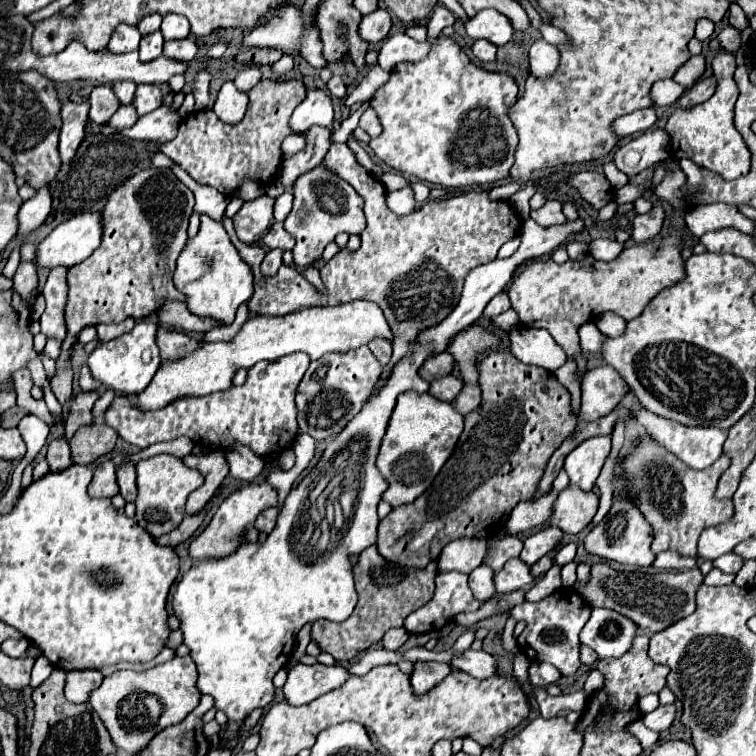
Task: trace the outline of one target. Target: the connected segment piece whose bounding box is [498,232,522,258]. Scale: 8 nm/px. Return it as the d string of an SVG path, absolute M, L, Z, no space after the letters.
M518 232L512 240L508 240L508 242L500 248L498 256L500 256L500 258L502 258L502 256L504 256L504 258L506 258L506 256L512 256L512 254L514 254L514 250L520 246L520 240L522 240L522 232Z

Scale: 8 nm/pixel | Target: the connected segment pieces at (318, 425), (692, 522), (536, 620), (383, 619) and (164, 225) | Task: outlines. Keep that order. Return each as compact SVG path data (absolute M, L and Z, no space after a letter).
M360 346L360 350L352 350L348 354L326 354L324 358L310 362L296 394L300 430L316 440L340 434L344 426L362 410L364 398L372 392L380 372L382 366L368 346Z
M642 436L640 444L632 450L632 454L624 460L622 468L626 470L626 480L616 482L614 496L622 490L622 486L636 498L636 504L640 506L642 514L648 516L648 522L654 530L654 542L652 552L664 552L674 550L680 556L698 556L698 538L700 532L708 526L716 526L720 522L728 522L734 514L732 500L716 500L714 490L718 484L718 478L722 472L730 466L728 456L720 456L710 470L696 472L688 466L684 466L674 454L658 446L656 440Z
M558 588L554 594L540 602L518 604L510 610L510 618L514 618L516 622L526 622L526 628L520 634L518 642L520 650L528 656L528 660L550 662L562 672L562 676L572 676L580 668L578 634L590 618L590 606L572 588Z
M376 546L366 548L358 562L354 564L354 580L358 592L358 604L352 616L344 622L328 622L318 620L312 624L312 640L320 644L320 648L334 656L336 662L348 662L356 658L360 652L368 650L372 644L380 642L388 628L396 628L404 624L404 618L424 606L434 594L434 576L436 562L430 562L424 570L408 570L396 564L386 562Z
M144 168L118 186L104 206L104 242L94 254L68 270L68 334L62 354L76 342L84 326L122 322L126 316L144 318L164 306L166 300L184 302L186 296L174 286L174 258L188 240L188 218L194 210L194 194L170 168Z

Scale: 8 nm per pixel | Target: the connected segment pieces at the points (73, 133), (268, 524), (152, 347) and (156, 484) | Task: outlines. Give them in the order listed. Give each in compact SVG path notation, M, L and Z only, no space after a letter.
M88 100L82 104L66 102L62 106L62 132L60 132L60 160L62 164L70 164L76 156L80 142L84 140L84 126L88 120Z
M268 508L268 510L264 510L260 516L258 516L258 520L256 520L256 528L260 530L260 532L272 532L274 530L274 526L276 526L276 520L278 520L278 514L280 514L280 510L278 508Z
M136 322L136 326L126 332L124 336L102 342L94 348L94 352L88 356L88 368L92 376L102 382L106 388L112 388L116 394L138 394L142 392L152 376L156 374L160 366L160 356L158 356L158 346L154 340L156 334L156 324L154 322Z
M158 454L154 458L140 460L136 464L136 474L138 474L136 522L142 528L146 528L154 538L168 534L182 522L188 494L194 492L204 482L204 478L198 470L188 468L180 458L176 458L172 454Z

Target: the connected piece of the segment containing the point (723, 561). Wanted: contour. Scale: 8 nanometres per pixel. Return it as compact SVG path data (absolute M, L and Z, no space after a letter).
M728 552L728 554L720 556L720 558L716 558L714 564L716 564L716 568L720 568L722 572L734 572L734 574L738 574L738 570L744 566L744 558L738 556L738 554Z

